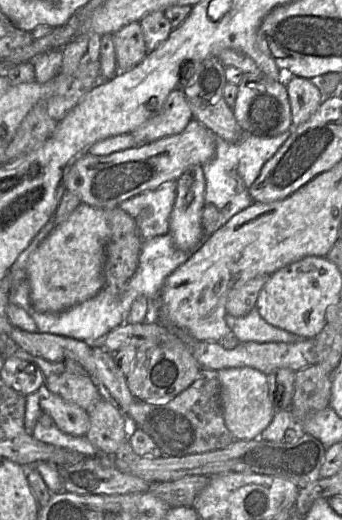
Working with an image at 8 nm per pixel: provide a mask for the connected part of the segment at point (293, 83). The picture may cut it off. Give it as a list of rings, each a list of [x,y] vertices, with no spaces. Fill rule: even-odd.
[[[285,76],[289,95],[292,126],[296,128],[306,122],[318,109],[325,95],[314,81],[300,76]]]

